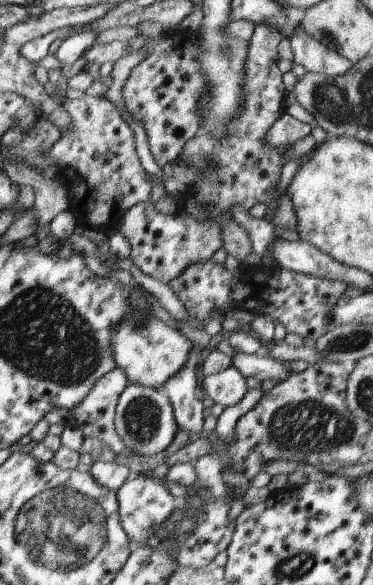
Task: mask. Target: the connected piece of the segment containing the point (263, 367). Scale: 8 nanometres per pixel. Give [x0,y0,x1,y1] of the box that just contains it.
[232,352,290,383]

